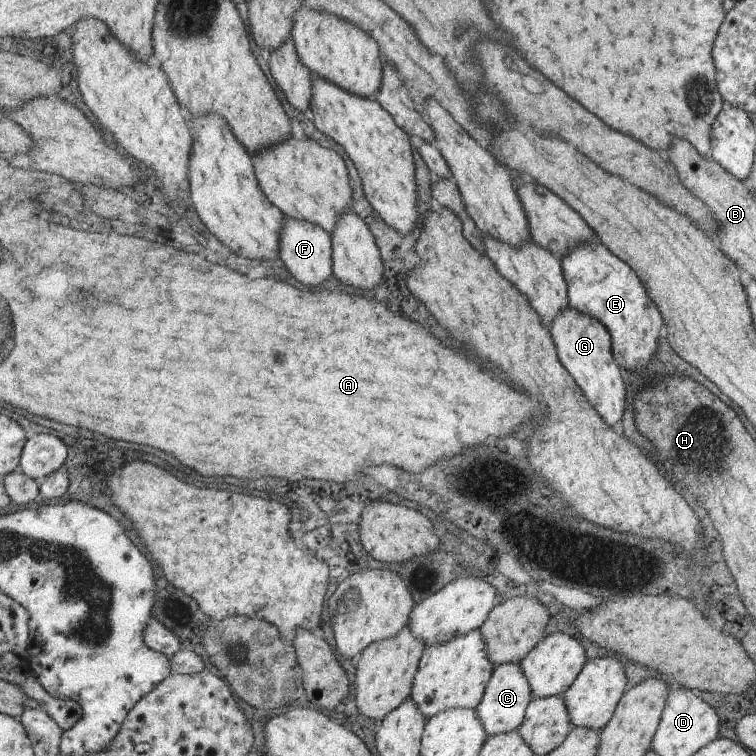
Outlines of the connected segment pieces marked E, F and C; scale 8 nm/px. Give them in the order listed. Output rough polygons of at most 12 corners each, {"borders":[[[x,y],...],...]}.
{"borders":[[[589,240],[561,259],[570,306],[612,333],[625,369],[657,354],[659,318],[633,268]],[[285,216],[279,258],[305,286],[333,275],[332,234]],[[521,662],[496,668],[477,707],[489,737],[519,728],[533,698]]]}

